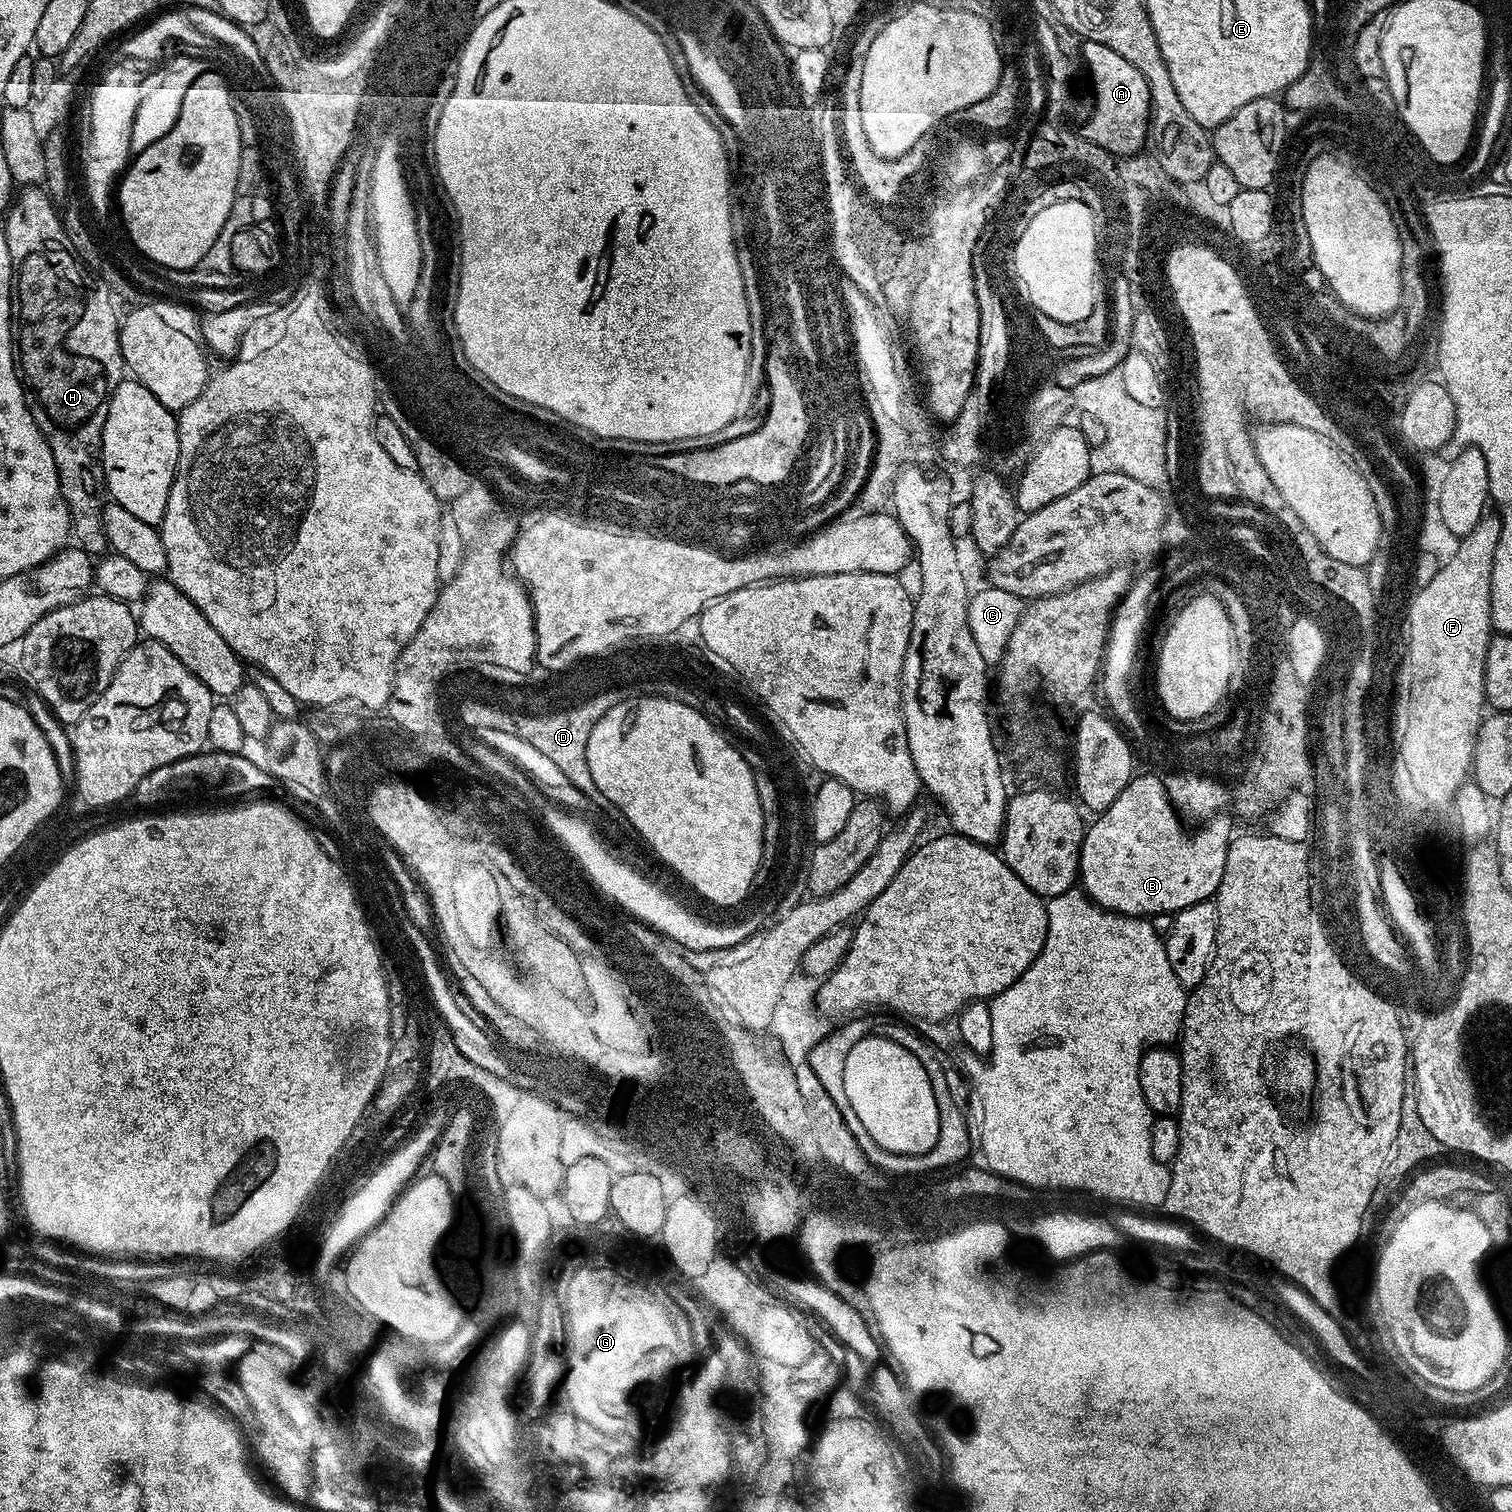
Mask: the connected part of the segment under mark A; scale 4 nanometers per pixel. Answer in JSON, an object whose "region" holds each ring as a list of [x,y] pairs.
{"region":[[[1083,41],[1082,64],[1092,75],[1092,88],[1096,91],[1096,109],[1092,117],[1084,124],[1082,135],[1090,143],[1096,143],[1116,158],[1139,153],[1150,136],[1150,113],[1152,99],[1146,86],[1146,78],[1118,54],[1118,50],[1110,50],[1110,46],[1102,46],[1098,42]]]}

